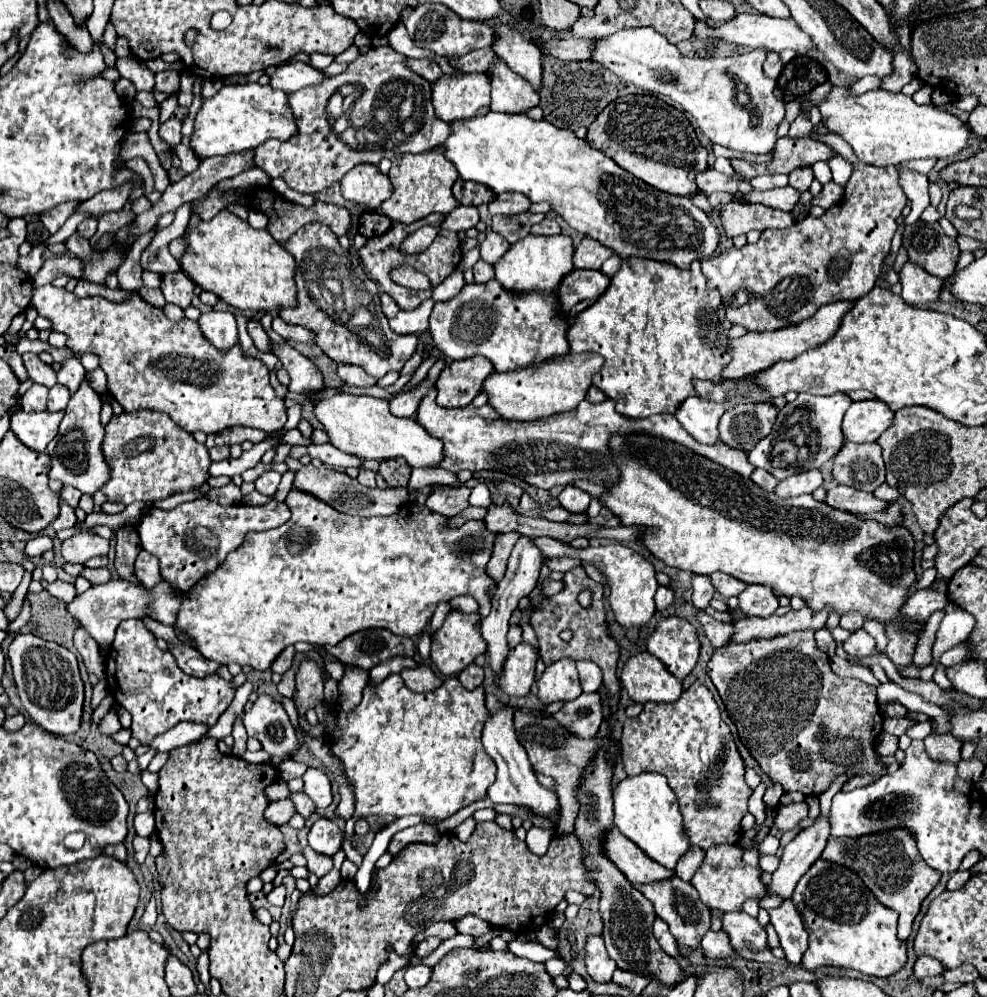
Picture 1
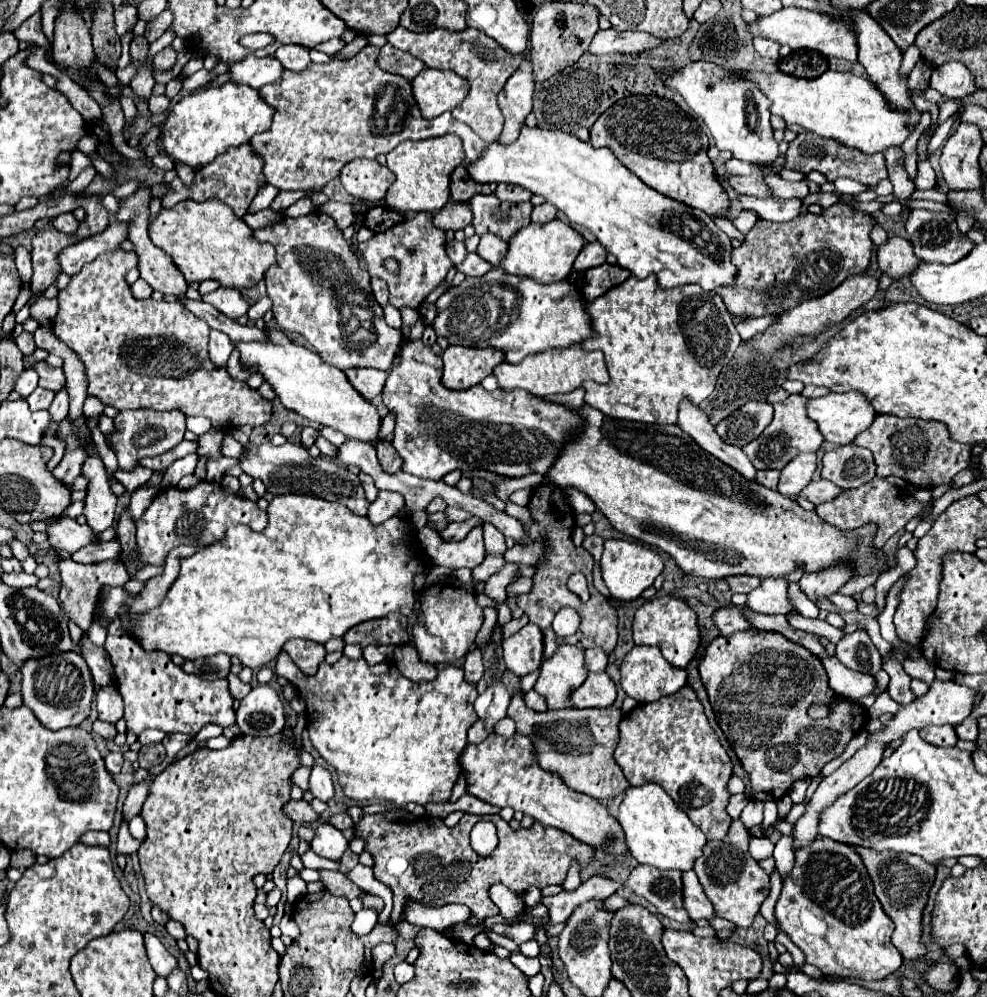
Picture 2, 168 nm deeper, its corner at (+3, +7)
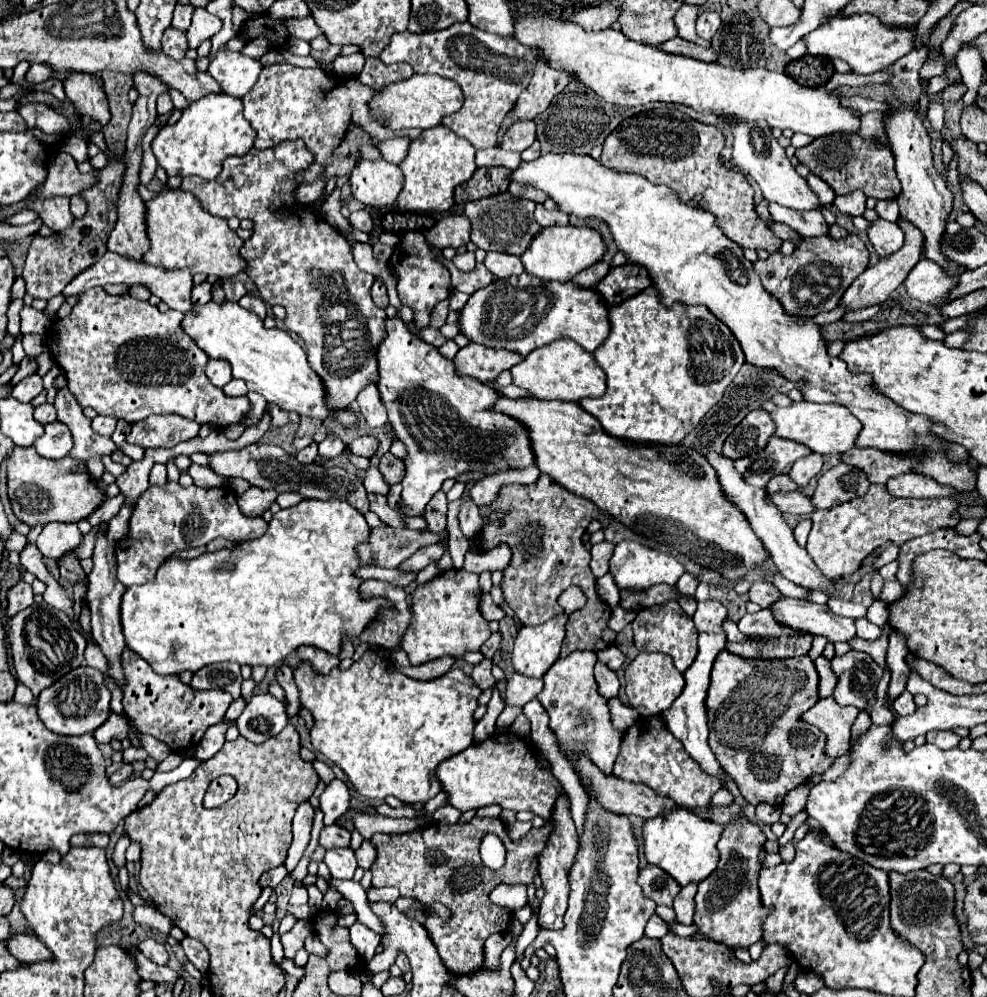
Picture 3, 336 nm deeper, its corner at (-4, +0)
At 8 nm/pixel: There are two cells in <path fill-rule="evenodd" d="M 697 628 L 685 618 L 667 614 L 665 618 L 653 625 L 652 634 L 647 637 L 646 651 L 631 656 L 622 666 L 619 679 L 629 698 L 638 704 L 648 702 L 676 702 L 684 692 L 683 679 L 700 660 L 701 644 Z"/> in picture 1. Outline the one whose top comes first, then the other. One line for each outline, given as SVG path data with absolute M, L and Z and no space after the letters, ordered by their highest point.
M667 614L653 625L646 652L659 658L667 670L683 681L700 660L697 628L685 618Z
M650 652L631 656L622 667L619 681L632 702L641 705L676 702L684 692L683 681Z

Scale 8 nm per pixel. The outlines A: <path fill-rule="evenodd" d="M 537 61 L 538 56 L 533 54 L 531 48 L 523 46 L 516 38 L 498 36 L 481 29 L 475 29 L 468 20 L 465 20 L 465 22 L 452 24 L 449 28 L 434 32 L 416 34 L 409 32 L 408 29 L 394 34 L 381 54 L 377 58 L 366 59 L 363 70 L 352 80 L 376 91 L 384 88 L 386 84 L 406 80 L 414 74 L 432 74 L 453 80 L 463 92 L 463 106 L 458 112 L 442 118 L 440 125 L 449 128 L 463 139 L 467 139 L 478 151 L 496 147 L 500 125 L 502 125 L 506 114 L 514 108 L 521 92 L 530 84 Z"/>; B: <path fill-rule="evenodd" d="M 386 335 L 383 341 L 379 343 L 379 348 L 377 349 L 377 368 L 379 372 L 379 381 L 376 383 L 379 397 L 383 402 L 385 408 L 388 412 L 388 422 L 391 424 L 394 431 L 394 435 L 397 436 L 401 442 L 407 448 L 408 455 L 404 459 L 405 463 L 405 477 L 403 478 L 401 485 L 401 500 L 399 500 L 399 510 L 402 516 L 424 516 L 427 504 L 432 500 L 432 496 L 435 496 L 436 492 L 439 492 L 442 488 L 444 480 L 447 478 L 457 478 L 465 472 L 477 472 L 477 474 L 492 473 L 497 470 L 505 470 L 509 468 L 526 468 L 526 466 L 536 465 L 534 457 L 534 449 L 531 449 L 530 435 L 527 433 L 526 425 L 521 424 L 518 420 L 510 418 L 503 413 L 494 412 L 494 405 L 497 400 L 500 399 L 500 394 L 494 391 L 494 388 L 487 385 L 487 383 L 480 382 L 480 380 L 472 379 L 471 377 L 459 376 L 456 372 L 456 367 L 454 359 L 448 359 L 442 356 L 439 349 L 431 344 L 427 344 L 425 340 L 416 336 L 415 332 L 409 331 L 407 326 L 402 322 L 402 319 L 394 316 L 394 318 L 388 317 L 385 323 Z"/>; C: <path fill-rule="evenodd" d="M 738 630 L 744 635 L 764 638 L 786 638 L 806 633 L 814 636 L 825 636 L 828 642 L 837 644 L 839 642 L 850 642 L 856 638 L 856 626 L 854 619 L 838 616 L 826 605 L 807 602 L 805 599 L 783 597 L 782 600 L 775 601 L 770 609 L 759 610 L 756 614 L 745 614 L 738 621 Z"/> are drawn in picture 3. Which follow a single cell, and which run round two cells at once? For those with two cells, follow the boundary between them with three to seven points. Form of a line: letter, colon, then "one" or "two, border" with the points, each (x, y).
A: two, border (378, 57), (386, 64), (405, 62), (412, 68), (414, 73)
B: one
C: two, border (770, 608), (771, 613), (780, 622), (801, 633)

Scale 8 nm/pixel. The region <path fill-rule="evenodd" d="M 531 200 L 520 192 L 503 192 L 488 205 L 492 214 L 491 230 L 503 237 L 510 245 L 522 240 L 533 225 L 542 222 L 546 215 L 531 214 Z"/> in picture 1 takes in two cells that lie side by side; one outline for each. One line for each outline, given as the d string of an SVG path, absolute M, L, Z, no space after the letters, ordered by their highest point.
M503 192L498 194L495 200L488 205L488 210L492 215L511 216L523 212L528 212L531 206L531 200L520 194L520 192Z
M523 212L511 216L492 215L491 230L503 237L510 245L522 240L530 233L533 225L542 222L546 215Z

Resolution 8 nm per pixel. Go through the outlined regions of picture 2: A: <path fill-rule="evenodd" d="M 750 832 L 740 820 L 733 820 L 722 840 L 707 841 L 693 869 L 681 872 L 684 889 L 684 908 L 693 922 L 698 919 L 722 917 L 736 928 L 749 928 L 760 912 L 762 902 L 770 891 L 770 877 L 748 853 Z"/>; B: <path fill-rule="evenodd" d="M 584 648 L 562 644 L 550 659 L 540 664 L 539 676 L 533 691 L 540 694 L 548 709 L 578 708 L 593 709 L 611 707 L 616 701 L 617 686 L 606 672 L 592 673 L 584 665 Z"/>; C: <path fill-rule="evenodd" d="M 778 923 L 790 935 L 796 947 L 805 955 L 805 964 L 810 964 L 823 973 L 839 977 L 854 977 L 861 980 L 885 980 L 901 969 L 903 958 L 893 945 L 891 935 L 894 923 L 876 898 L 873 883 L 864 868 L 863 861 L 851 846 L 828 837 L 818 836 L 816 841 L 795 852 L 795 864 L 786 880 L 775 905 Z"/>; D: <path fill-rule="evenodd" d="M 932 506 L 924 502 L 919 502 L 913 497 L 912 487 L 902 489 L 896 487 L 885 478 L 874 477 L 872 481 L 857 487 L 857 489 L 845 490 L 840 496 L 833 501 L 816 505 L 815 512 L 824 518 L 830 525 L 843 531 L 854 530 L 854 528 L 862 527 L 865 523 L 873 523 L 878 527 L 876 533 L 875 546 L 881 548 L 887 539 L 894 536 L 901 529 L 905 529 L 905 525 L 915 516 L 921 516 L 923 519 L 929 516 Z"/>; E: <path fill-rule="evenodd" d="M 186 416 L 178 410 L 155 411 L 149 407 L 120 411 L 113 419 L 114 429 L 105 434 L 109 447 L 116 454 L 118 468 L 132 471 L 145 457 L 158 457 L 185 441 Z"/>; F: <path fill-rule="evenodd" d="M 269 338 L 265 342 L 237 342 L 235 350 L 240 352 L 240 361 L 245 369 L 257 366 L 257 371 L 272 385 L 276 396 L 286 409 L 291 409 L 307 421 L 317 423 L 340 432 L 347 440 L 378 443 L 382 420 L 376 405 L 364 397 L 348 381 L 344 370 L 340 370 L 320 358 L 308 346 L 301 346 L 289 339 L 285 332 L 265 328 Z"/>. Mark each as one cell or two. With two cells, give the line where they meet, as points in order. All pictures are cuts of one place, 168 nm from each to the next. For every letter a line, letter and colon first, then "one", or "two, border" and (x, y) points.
A: two, border (693, 869), (704, 895), (713, 905), (713, 912), (715, 914)
B: two, border (589, 672), (584, 680), (568, 696), (568, 703), (571, 707)
C: one
D: one
E: one
F: one

